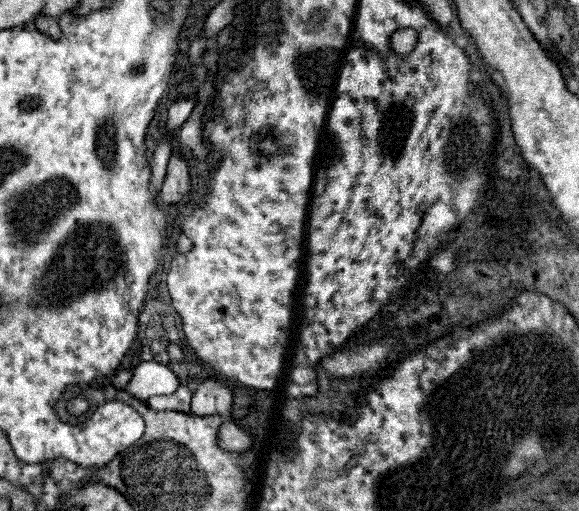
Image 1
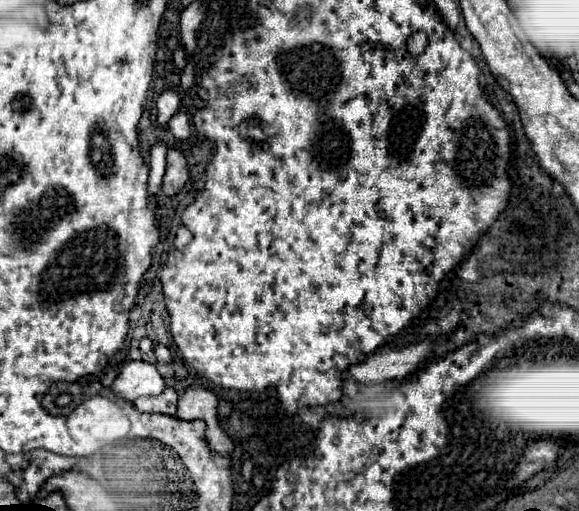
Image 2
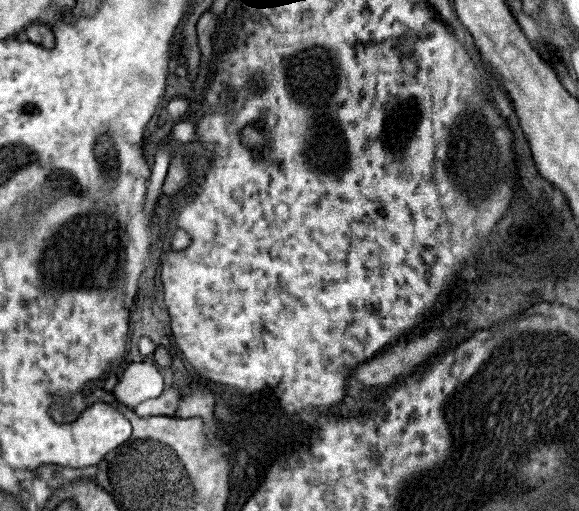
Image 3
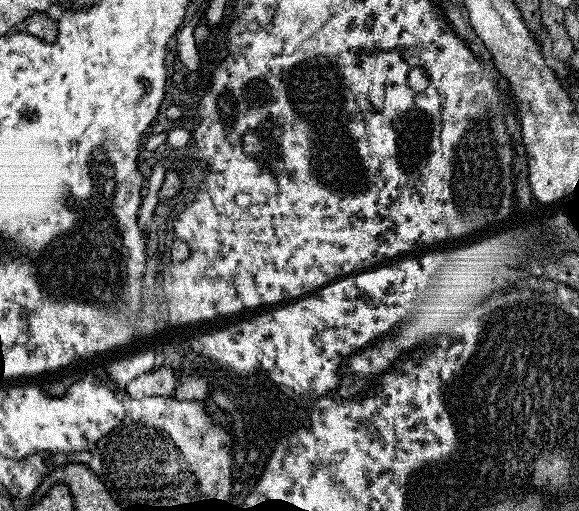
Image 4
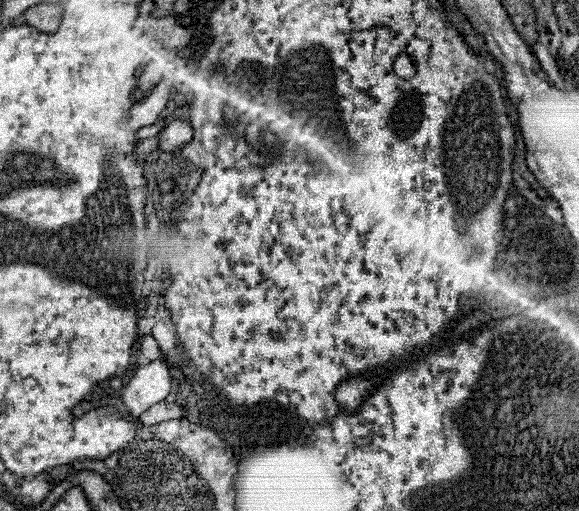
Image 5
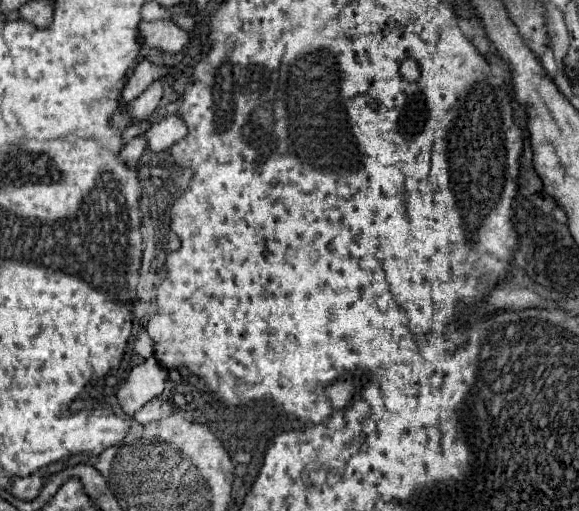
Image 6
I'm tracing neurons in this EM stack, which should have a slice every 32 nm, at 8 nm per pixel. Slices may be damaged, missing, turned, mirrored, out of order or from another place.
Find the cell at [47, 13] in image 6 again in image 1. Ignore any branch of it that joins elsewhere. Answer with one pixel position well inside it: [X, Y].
[49, 27]

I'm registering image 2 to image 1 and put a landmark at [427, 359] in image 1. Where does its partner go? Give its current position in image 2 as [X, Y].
[452, 365]

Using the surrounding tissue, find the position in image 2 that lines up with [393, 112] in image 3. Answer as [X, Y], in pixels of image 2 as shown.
[400, 112]

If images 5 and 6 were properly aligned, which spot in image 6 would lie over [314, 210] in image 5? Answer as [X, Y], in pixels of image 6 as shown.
[309, 207]

